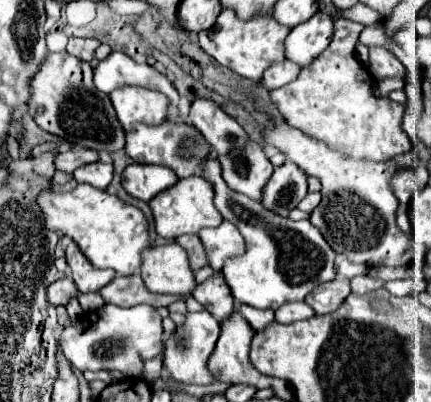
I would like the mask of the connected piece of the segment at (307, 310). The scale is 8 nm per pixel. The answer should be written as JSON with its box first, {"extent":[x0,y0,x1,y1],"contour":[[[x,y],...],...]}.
{"extent":[276,302,314,324],"contour":[[[288,302],[276,310],[276,322],[292,324],[298,320],[308,320],[314,316],[314,310],[306,302]]]}

